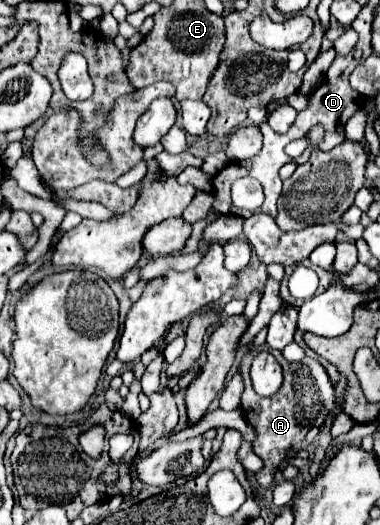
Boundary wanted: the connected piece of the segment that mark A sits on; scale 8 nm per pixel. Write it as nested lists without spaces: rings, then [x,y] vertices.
[[[262,344],[250,352],[244,354],[242,362],[240,362],[240,374],[244,383],[244,392],[242,392],[242,409],[246,420],[256,428],[258,436],[254,442],[254,452],[264,460],[264,468],[256,474],[258,482],[262,486],[268,486],[272,482],[272,474],[276,472],[280,460],[286,458],[286,454],[290,452],[290,448],[304,444],[306,432],[314,426],[322,426],[328,412],[332,410],[334,404],[334,394],[332,394],[332,384],[328,380],[328,374],[324,372],[322,364],[318,360],[312,358],[304,358],[302,362],[286,362],[280,350],[270,350],[270,354],[278,360],[278,364],[284,370],[284,384],[282,388],[270,396],[270,398],[262,398],[254,392],[250,379],[250,367],[252,358],[262,352],[262,350],[270,350],[268,344]]]

